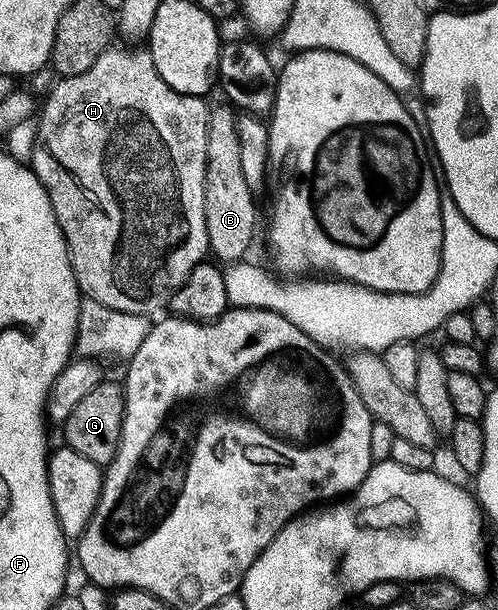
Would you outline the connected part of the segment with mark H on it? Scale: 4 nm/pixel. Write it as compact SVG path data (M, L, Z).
M119 43L107 48L87 71L74 77L61 77L48 90L39 109L37 122L37 142L33 148L31 168L34 175L43 183L55 211L55 219L65 236L69 248L71 267L75 271L77 286L85 297L103 303L124 313L153 315L156 309L170 304L173 296L183 287L196 265L206 260L210 252L207 219L204 218L204 189L207 179L207 137L210 106L205 97L183 95L163 83L163 75L155 67L148 48L124 49Z

